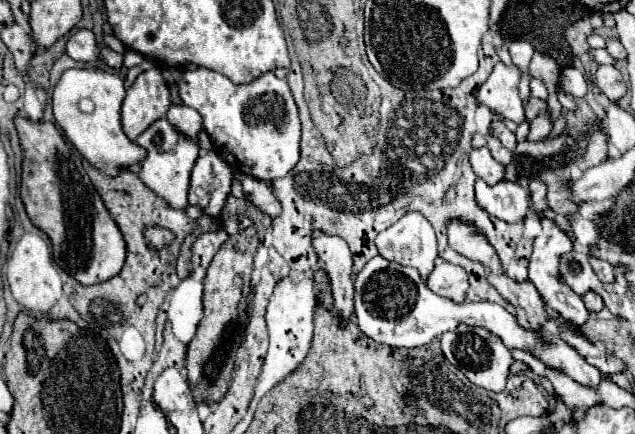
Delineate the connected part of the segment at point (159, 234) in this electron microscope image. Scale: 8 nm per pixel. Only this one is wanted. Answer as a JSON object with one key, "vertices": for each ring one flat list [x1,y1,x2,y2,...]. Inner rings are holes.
{"vertices":[[148,227,146,229,146,241,148,241,148,245,152,245,156,249,170,245,172,239,174,239,174,235,168,229,162,229,162,227]]}

